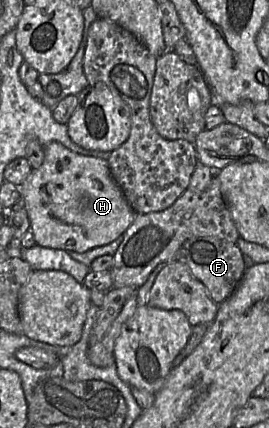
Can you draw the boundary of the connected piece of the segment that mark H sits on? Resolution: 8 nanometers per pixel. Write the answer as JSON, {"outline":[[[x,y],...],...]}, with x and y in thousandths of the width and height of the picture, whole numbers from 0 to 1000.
{"outline":[[[223,332],[167,341],[167,371],[149,390],[119,395],[74,437],[112,516],[112,535],[134,570],[242,586],[320,589],[398,572],[442,554],[498,516],[506,495],[424,421],[401,374],[320,364],[264,353]]]}

